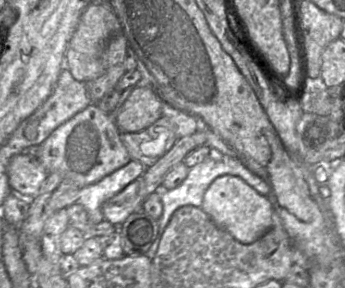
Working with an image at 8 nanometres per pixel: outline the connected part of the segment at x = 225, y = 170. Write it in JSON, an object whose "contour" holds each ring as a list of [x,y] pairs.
{"contour":[[[211,149],[209,156],[204,161],[189,169],[187,177],[178,187],[171,190],[160,189],[160,191],[156,191],[160,193],[163,212],[161,217],[158,219],[158,233],[156,239],[154,240],[150,249],[147,251],[145,255],[146,257],[148,257],[151,260],[155,257],[164,230],[166,229],[173,213],[180,207],[186,205],[192,205],[201,208],[204,194],[208,189],[208,187],[216,178],[226,174],[241,178],[249,186],[254,188],[260,195],[267,197],[270,196],[270,186],[268,185],[268,183],[263,179],[261,179],[259,176],[257,176],[256,174],[254,174],[253,172],[251,172],[244,165],[244,163],[240,160],[238,156],[224,156],[215,149]]]}

